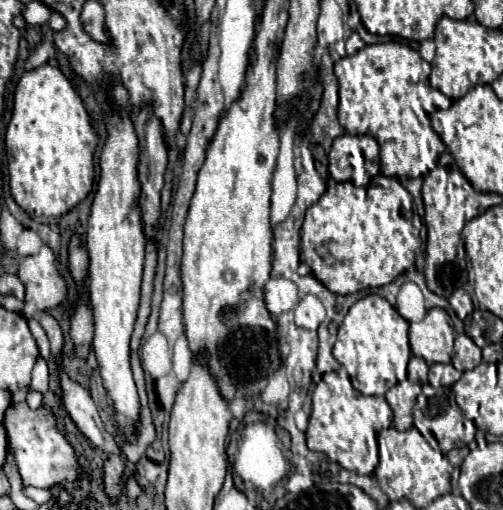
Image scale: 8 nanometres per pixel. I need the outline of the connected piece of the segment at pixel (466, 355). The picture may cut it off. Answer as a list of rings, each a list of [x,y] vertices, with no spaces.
[[[461,333],[455,338],[454,355],[451,363],[458,371],[471,370],[482,362],[480,352],[482,350],[472,342],[472,338],[468,338],[468,335]]]

